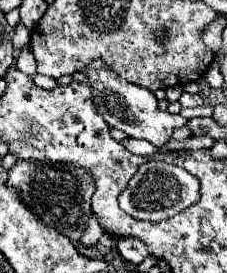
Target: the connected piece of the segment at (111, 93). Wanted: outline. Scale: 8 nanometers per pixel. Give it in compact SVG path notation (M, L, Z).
M94 59L86 67L86 77L92 84L93 91L96 89L96 93L102 93L93 96L98 113L108 121L110 127L124 131L128 137L144 139L156 147L162 147L168 143L168 139L176 127L184 127L188 123L188 119L184 119L182 115L172 115L168 111L160 111L156 95L152 91L136 87L134 83L128 83L126 79L120 79L110 67L104 67L102 59Z

